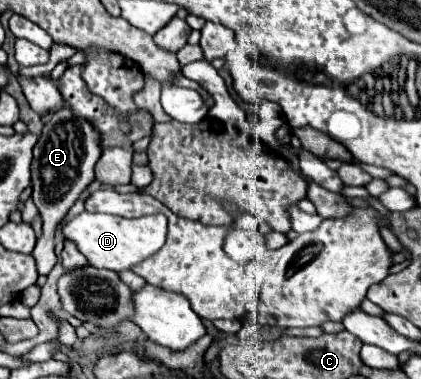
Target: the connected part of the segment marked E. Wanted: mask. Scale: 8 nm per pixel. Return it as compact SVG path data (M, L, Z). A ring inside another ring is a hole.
M64 107L62 111L46 119L42 135L34 145L34 161L32 161L32 185L34 185L32 199L44 219L44 235L32 251L40 275L48 275L56 263L54 255L56 227L66 215L66 211L80 197L80 193L94 181L94 165L98 157L100 157L98 135L94 135L94 127L90 127L86 119L74 117L70 107Z

